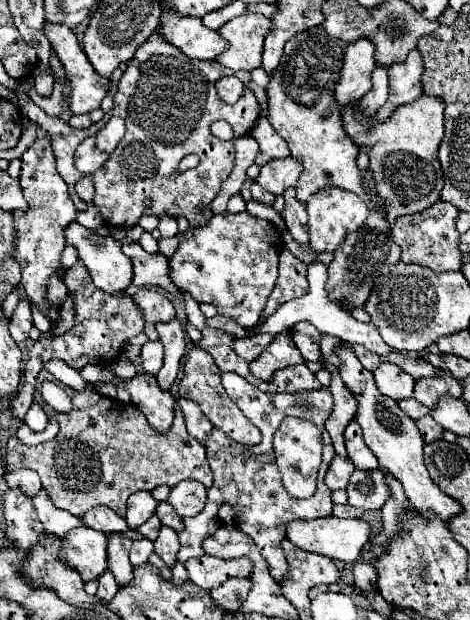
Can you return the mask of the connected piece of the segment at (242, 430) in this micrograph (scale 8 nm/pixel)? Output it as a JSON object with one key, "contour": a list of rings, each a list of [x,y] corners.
{"contour":[[[194,347],[188,351],[184,361],[184,377],[178,385],[178,393],[184,399],[190,399],[200,405],[202,413],[212,421],[212,425],[220,431],[224,431],[230,439],[242,445],[256,445],[260,443],[260,431],[244,417],[244,413],[238,409],[238,405],[226,395],[222,383],[220,383],[220,369],[216,367],[214,359],[200,347]]]}

